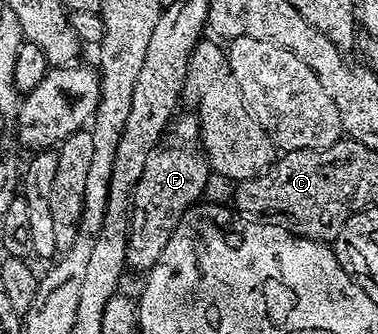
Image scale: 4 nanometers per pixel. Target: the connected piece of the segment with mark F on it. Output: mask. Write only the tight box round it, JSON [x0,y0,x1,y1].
[125,116,211,272]

